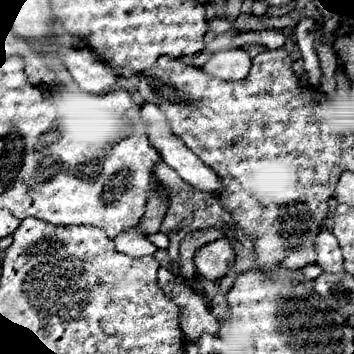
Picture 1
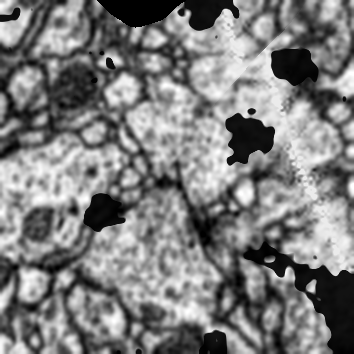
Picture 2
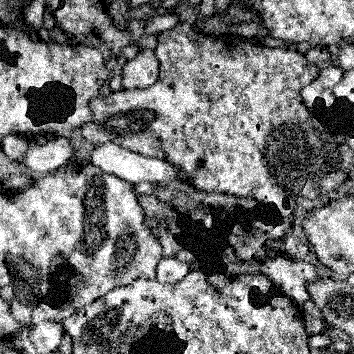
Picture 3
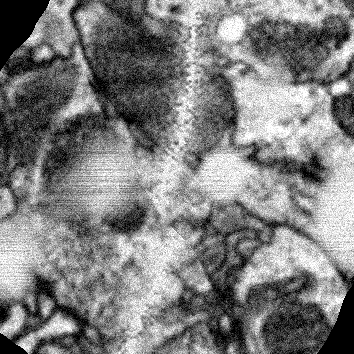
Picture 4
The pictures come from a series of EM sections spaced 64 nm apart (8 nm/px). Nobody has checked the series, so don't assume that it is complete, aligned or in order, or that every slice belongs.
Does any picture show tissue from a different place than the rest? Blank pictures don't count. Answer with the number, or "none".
2

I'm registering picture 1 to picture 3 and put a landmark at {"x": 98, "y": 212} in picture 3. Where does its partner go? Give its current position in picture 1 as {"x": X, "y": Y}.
{"x": 106, "y": 155}

